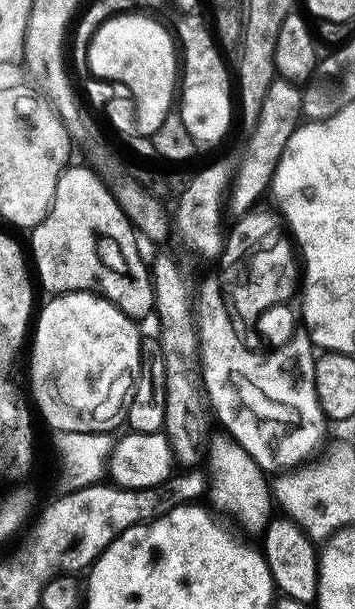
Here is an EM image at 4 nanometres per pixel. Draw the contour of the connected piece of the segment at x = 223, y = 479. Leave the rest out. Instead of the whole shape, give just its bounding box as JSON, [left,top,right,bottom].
[205,433,273,532]

